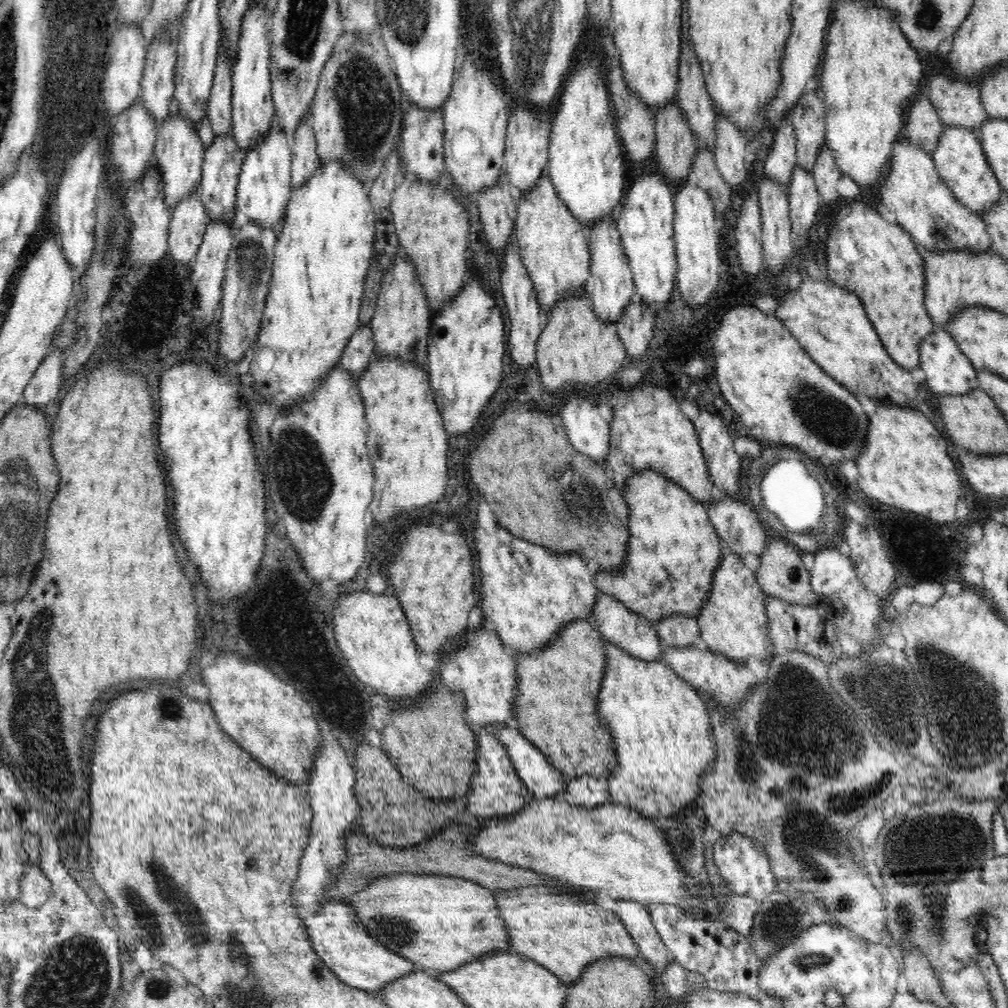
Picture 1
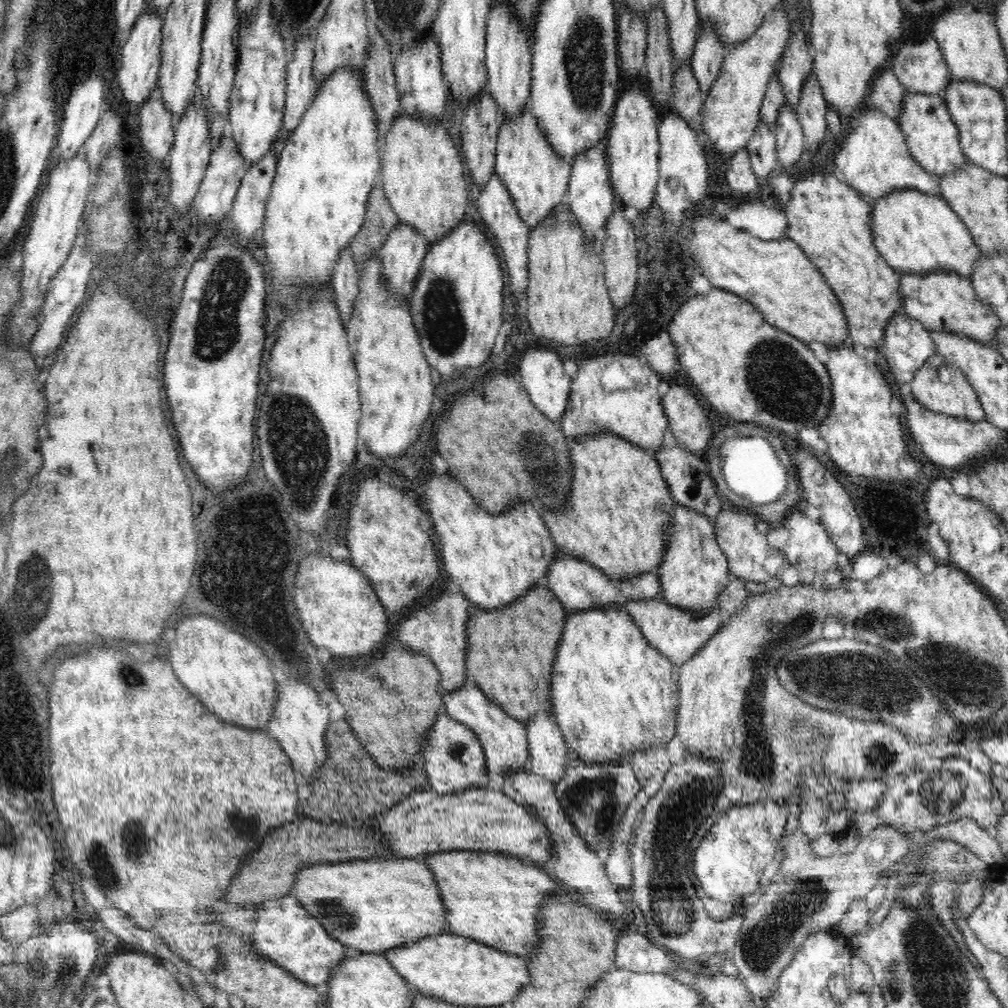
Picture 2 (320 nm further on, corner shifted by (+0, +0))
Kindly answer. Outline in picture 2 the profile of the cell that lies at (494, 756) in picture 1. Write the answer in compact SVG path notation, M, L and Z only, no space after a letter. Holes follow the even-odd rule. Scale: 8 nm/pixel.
M439 713L436 724L428 732L421 754L424 771L428 775L428 786L438 794L456 793L468 787L482 787L489 783L488 770L482 744L468 726Z

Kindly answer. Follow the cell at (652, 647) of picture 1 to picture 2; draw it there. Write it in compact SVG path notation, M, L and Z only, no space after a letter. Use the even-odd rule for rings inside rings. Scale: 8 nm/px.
M562 549L555 550L554 560L547 568L543 585L550 589L563 604L568 613L583 611L591 608L607 607L618 605L624 607L629 599L624 594L620 594L614 580L606 576L602 570L592 566L589 562L584 562L570 553L565 553Z

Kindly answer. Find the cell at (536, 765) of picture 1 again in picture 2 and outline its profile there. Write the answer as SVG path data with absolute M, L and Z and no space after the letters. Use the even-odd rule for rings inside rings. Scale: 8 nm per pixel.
M466 681L459 689L452 692L443 691L440 699L444 702L448 717L472 729L482 744L489 778L489 783L482 788L502 792L504 776L529 771L528 737L525 726L491 702L478 685Z

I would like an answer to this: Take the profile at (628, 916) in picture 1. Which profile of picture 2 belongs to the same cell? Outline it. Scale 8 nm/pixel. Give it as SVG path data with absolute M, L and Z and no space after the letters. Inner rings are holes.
M514 772L504 776L502 792L511 797L514 802L522 806L529 806L531 813L543 822L544 828L549 832L550 839L554 841L551 857L547 860L544 870L558 882L576 888L579 902L591 906L607 917L618 918L624 916L624 904L620 901L617 886L609 879L605 865L597 853L586 847L584 840L578 836L576 829L568 820L560 801L557 799L554 784L534 772Z

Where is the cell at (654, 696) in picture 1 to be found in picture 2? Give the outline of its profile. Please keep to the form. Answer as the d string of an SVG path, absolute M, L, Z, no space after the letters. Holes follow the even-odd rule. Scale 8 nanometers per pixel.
M610 605L607 607L598 607L598 608L591 608L586 609L583 611L574 611L573 613L568 613L565 625L563 628L562 636L560 637L560 640L558 641L557 646L557 653L555 656L555 659L553 660L553 669L551 674L551 685L550 685L550 692L551 692L551 700L552 700L552 707L554 710L554 717L556 717L556 724L560 728L560 731L562 732L563 738L566 740L566 745L568 746L568 749L572 756L578 757L578 759L582 759L586 763L586 765L595 765L595 764L616 764L616 761L621 761L624 759L624 761L629 762L629 756L631 755L631 752L634 751L641 751L645 748L654 748L657 746L660 746L662 748L667 749L668 743L675 737L675 734L677 732L676 728L676 720L674 718L676 707L680 706L680 699L679 699L679 693L678 693L679 683L677 678L677 669L674 667L674 664L668 660L668 657L665 657L658 649L648 645L648 641L644 638L644 634L642 634L642 631L640 628L638 628L638 625L632 620L632 617L629 615L629 612L624 607L618 607L618 605Z

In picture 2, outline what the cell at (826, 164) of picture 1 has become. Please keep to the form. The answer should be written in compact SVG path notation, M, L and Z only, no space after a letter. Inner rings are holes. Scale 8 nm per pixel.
M812 70L802 85L802 92L795 110L810 152L816 152L826 136L826 104L820 83Z

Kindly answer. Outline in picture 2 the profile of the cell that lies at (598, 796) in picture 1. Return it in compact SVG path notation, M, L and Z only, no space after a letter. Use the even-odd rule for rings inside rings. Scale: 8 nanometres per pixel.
M536 714L524 725L528 737L529 771L554 785L562 782L572 756L560 728L549 714Z

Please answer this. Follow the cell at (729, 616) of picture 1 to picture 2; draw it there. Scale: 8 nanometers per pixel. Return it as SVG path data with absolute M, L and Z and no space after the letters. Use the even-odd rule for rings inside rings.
M675 504L669 527L665 530L665 551L657 568L663 600L668 604L696 613L707 613L717 605L717 594L724 590L730 575L728 559L716 540L712 520L688 507Z

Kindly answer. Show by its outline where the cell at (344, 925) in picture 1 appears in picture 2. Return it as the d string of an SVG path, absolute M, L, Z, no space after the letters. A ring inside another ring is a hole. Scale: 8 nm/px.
M292 894L256 903L255 909L256 928L251 935L253 949L260 956L287 970L296 981L304 982L325 994L332 979L331 973L352 951L331 937L331 934L321 926L321 922L308 914Z

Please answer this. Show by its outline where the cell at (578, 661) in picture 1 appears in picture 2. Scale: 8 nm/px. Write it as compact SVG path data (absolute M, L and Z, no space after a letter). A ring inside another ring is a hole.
M534 585L517 601L507 604L506 607L488 610L470 608L467 622L467 649L465 650L465 667L467 680L478 685L484 695L500 706L509 716L518 720L523 725L532 722L536 714L549 714L556 723L551 700L551 674L553 660L557 653L558 641L563 633L567 610L560 599L545 585Z

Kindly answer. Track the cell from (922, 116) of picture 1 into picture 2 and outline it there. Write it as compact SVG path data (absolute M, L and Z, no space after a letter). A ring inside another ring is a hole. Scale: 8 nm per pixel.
M889 67L878 73L871 82L869 93L865 96L865 104L872 109L878 109L887 117L897 120L906 92L893 70Z

